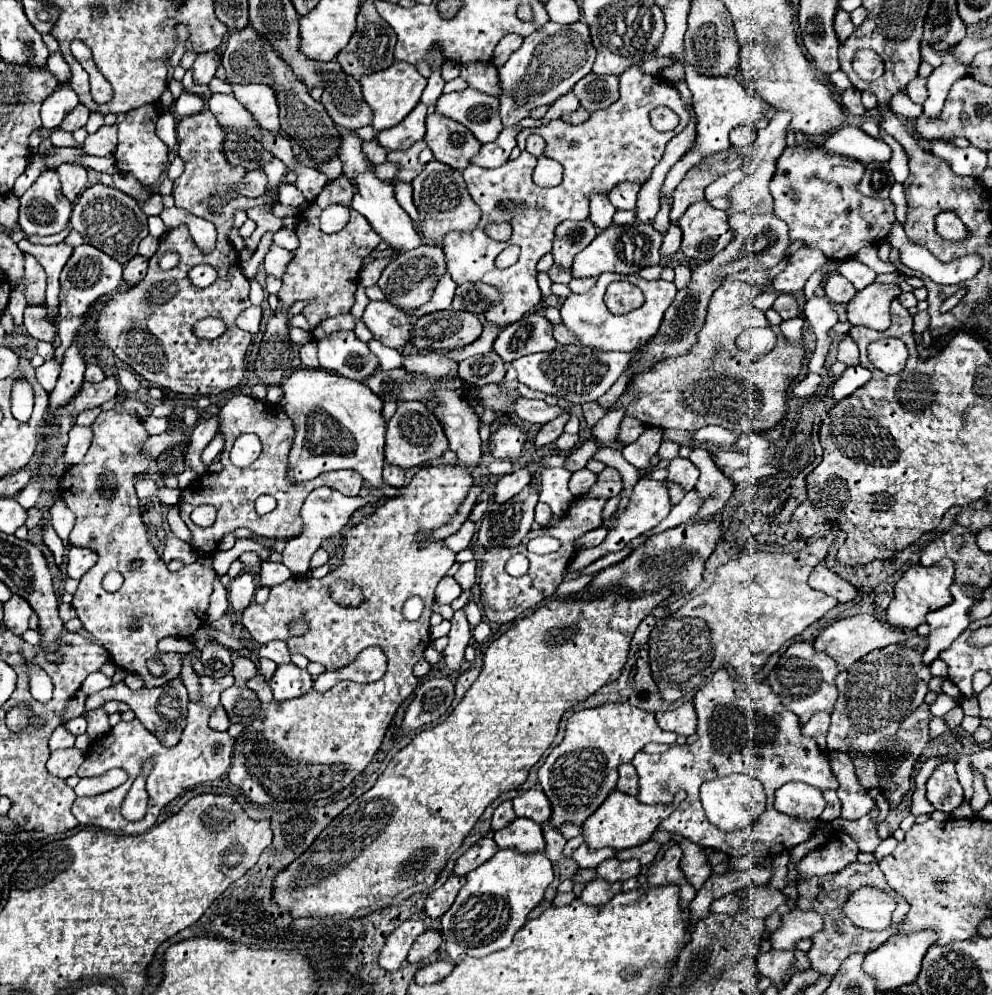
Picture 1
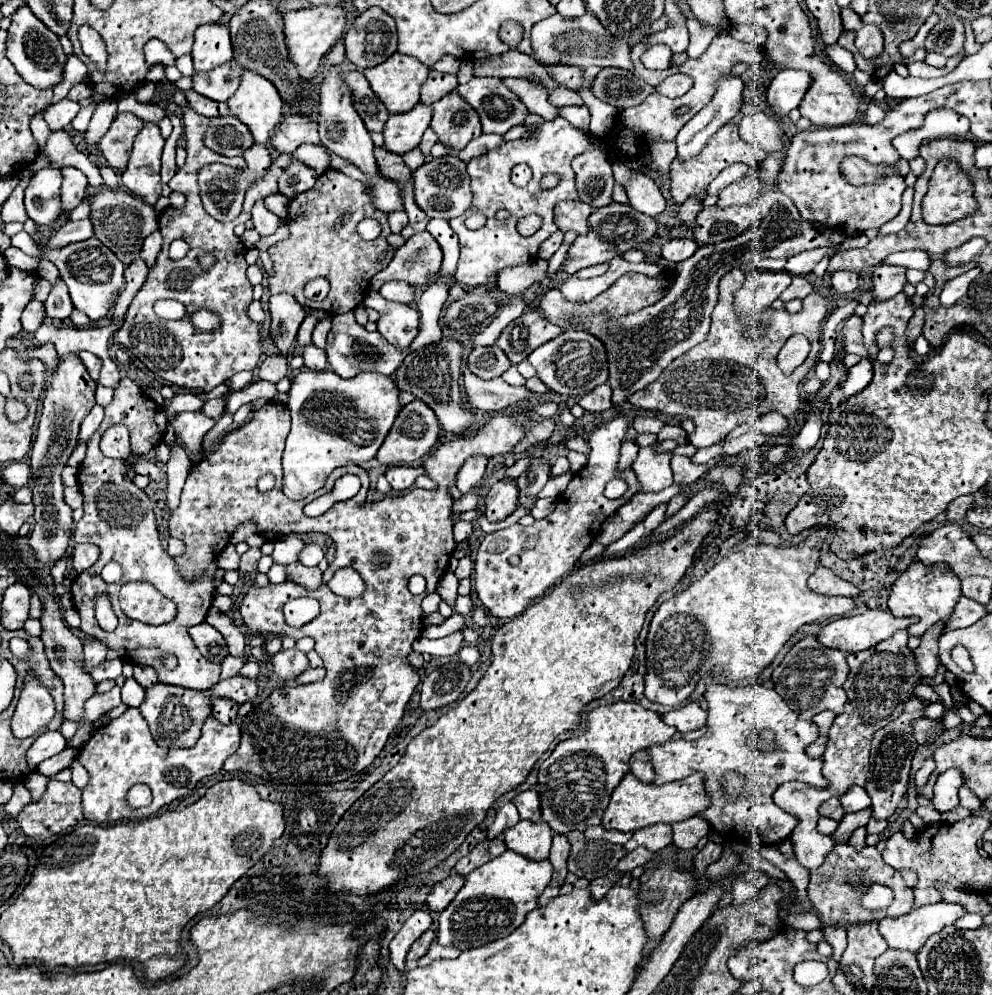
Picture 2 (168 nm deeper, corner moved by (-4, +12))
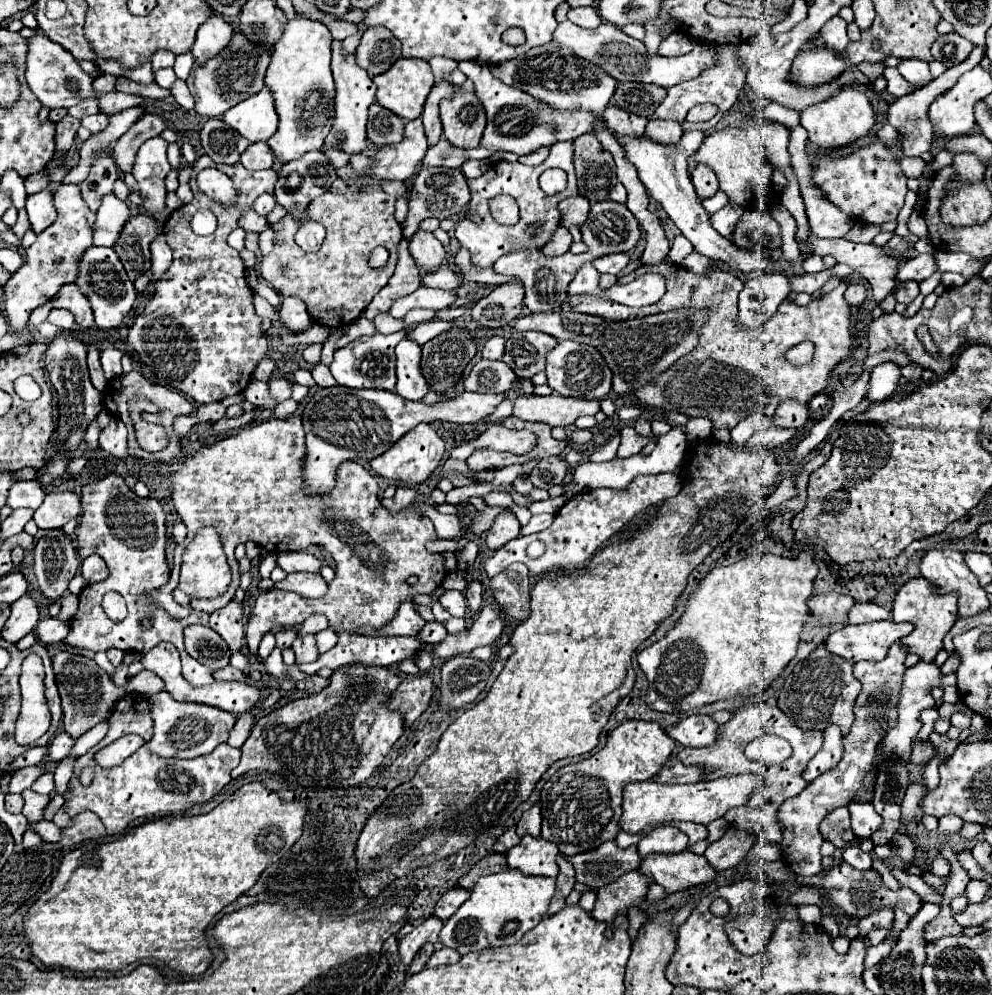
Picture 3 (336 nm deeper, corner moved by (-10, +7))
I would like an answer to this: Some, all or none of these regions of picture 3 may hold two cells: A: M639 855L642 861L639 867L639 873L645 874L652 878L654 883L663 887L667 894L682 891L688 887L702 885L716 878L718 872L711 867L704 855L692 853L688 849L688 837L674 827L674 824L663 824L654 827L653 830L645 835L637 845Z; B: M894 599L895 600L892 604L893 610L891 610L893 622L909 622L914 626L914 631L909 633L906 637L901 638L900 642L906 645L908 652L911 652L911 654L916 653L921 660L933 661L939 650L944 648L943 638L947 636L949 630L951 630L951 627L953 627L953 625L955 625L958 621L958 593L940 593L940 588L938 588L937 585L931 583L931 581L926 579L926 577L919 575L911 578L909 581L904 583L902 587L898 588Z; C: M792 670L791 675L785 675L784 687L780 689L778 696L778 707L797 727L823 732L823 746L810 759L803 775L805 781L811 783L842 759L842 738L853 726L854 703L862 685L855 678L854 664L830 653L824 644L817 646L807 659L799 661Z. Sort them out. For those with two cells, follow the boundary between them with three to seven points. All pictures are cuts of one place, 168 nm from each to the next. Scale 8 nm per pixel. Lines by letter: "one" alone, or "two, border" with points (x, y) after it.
A: two, border (687, 849), (678, 852), (655, 852), (642, 858)
B: one
C: two, border (823, 731), (830, 723), (835, 723), (843, 735)

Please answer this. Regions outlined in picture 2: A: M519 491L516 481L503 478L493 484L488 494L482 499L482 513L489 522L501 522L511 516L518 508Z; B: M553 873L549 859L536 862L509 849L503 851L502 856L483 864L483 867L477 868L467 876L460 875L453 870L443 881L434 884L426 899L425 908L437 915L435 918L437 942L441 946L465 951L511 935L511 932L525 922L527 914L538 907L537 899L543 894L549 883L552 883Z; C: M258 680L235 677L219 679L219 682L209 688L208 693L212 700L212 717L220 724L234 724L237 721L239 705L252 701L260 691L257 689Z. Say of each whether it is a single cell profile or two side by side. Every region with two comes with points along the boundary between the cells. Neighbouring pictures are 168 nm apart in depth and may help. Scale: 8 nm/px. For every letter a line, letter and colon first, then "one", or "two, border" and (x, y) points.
A: one
B: two, border (464, 876), (464, 883), (449, 903), (436, 914)
C: two, border (211, 697), (231, 699), (238, 705)

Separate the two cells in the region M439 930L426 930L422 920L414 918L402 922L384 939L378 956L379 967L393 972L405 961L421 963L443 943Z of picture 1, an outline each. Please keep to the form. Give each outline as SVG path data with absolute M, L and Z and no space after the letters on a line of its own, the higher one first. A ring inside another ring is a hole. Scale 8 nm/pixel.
M404 920L384 939L384 946L378 956L379 967L390 972L397 971L407 961L411 945L423 931L426 931L426 926L422 920Z
M426 930L422 935L417 936L409 950L407 961L410 963L421 963L428 956L431 956L443 943L443 938L439 930Z

